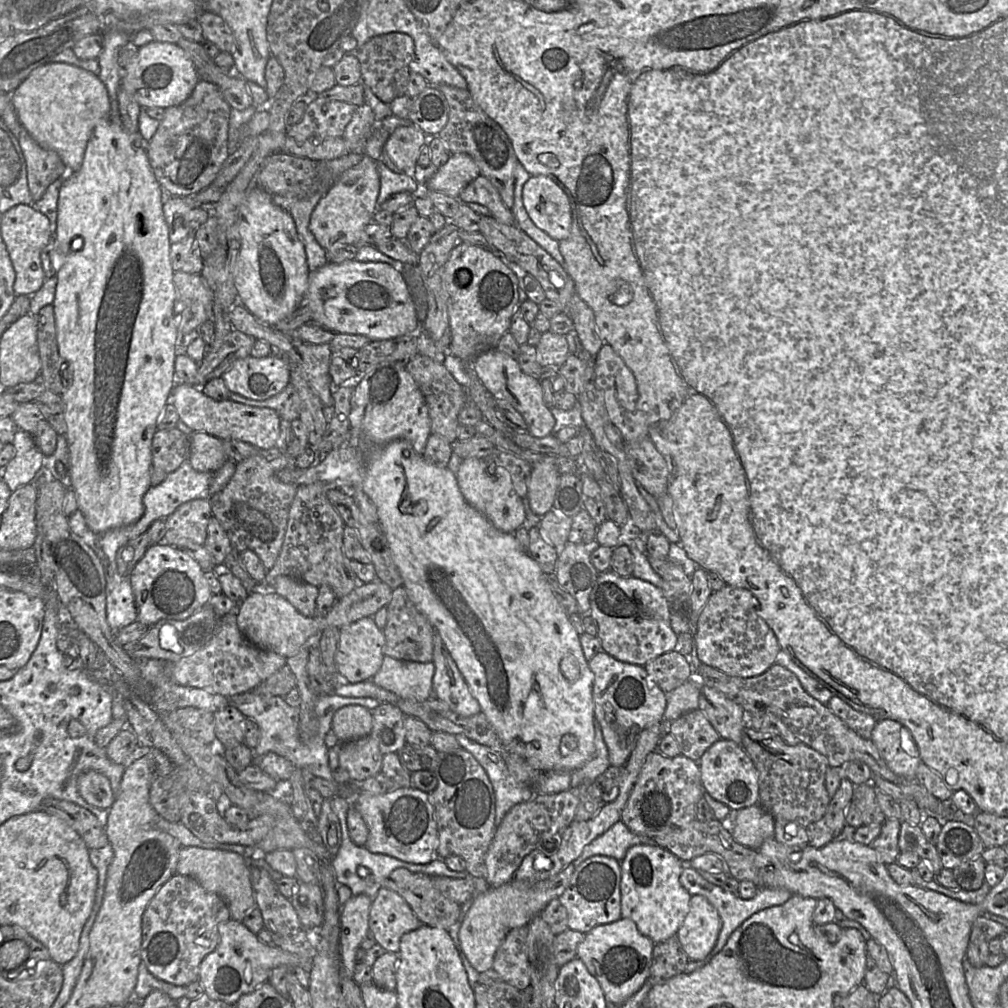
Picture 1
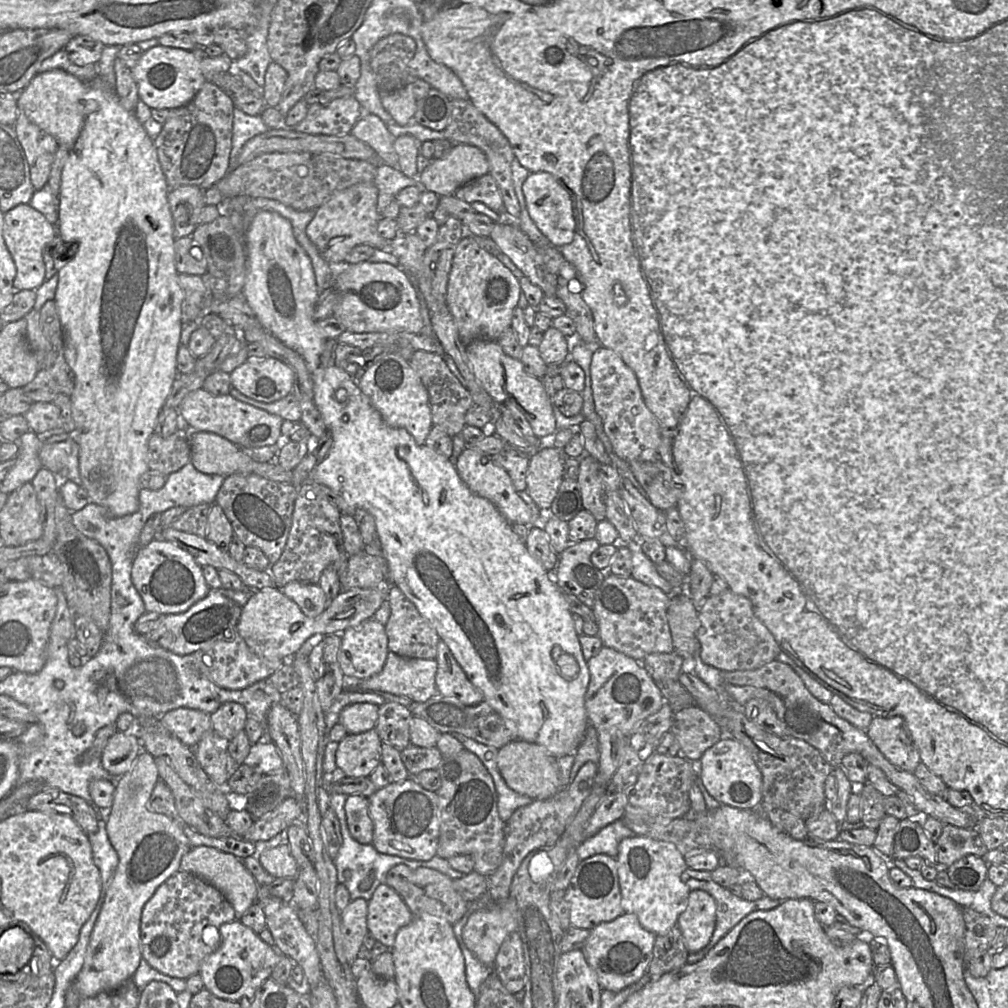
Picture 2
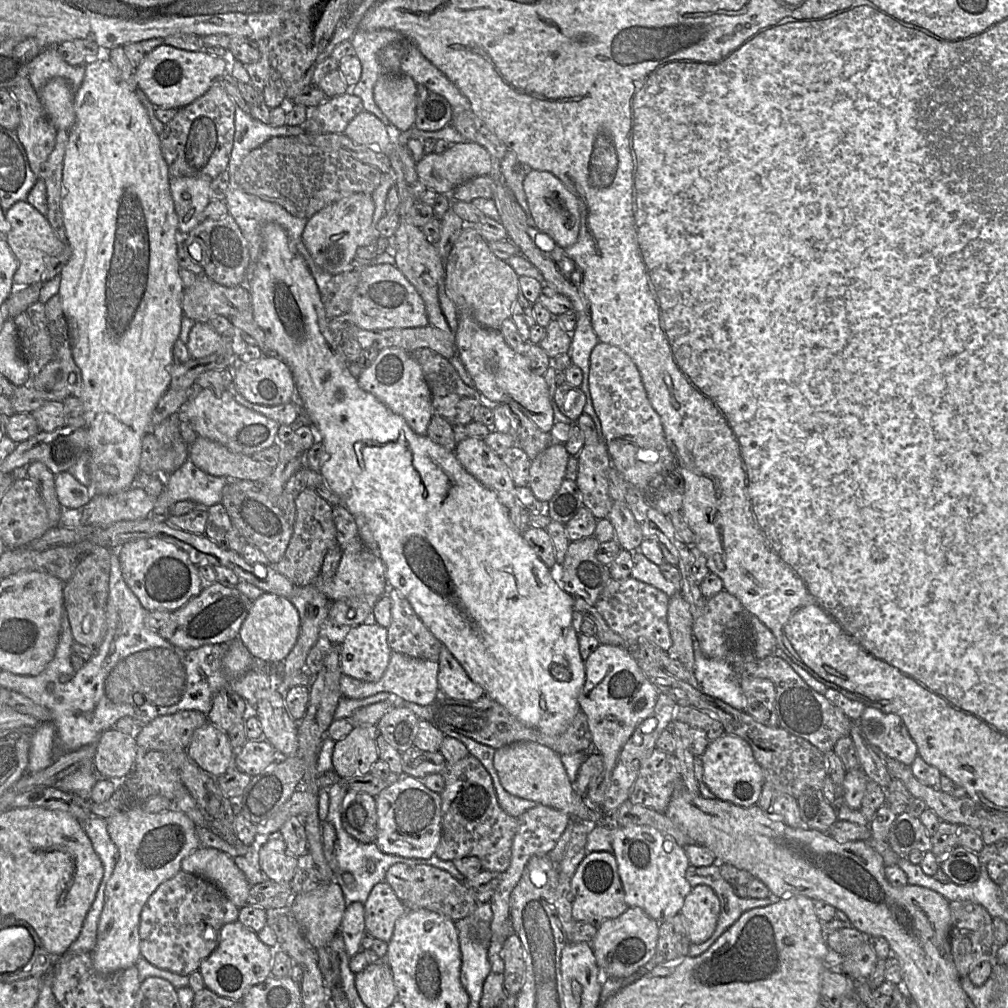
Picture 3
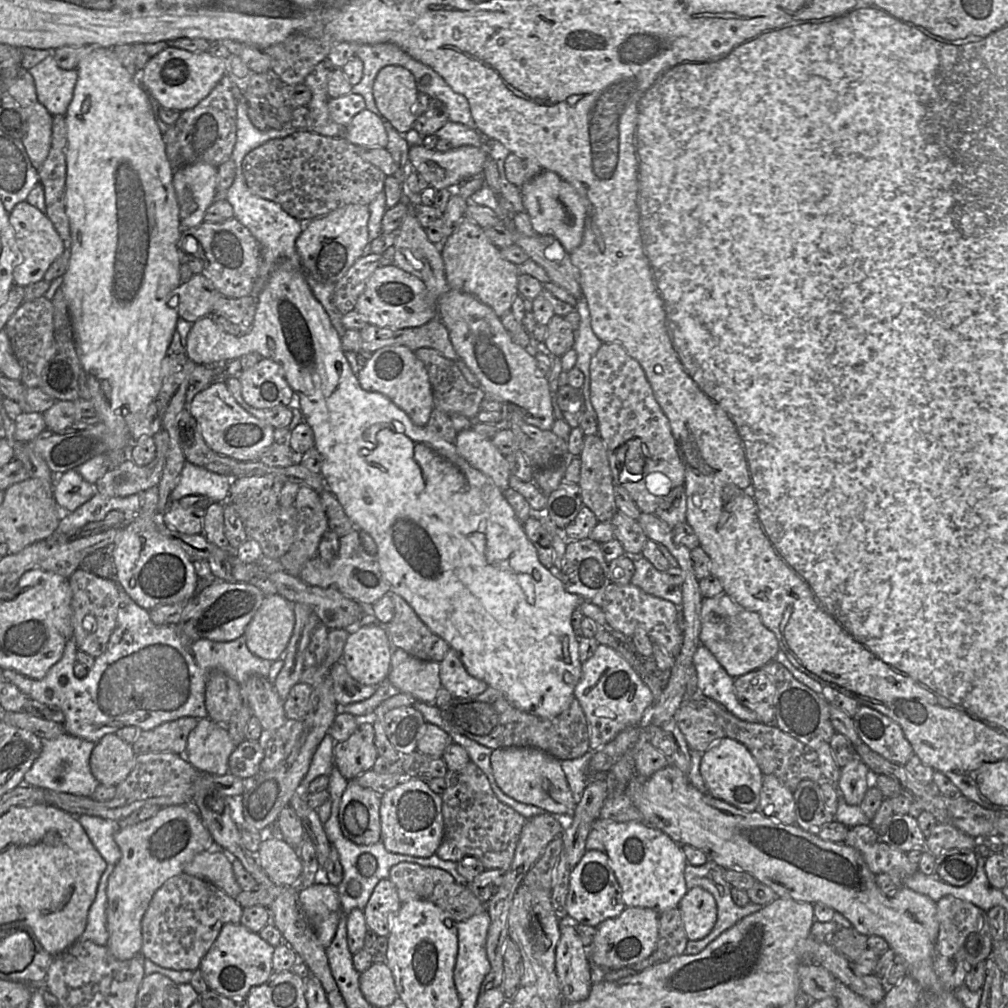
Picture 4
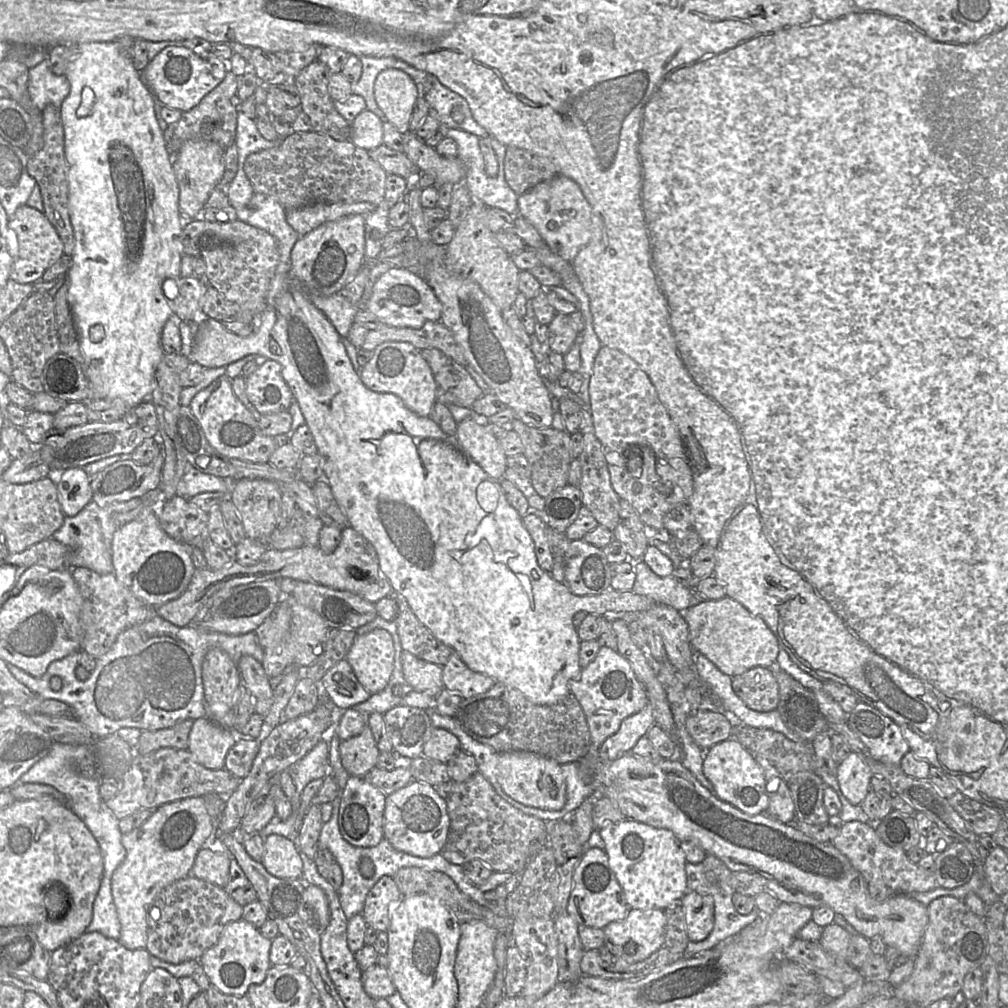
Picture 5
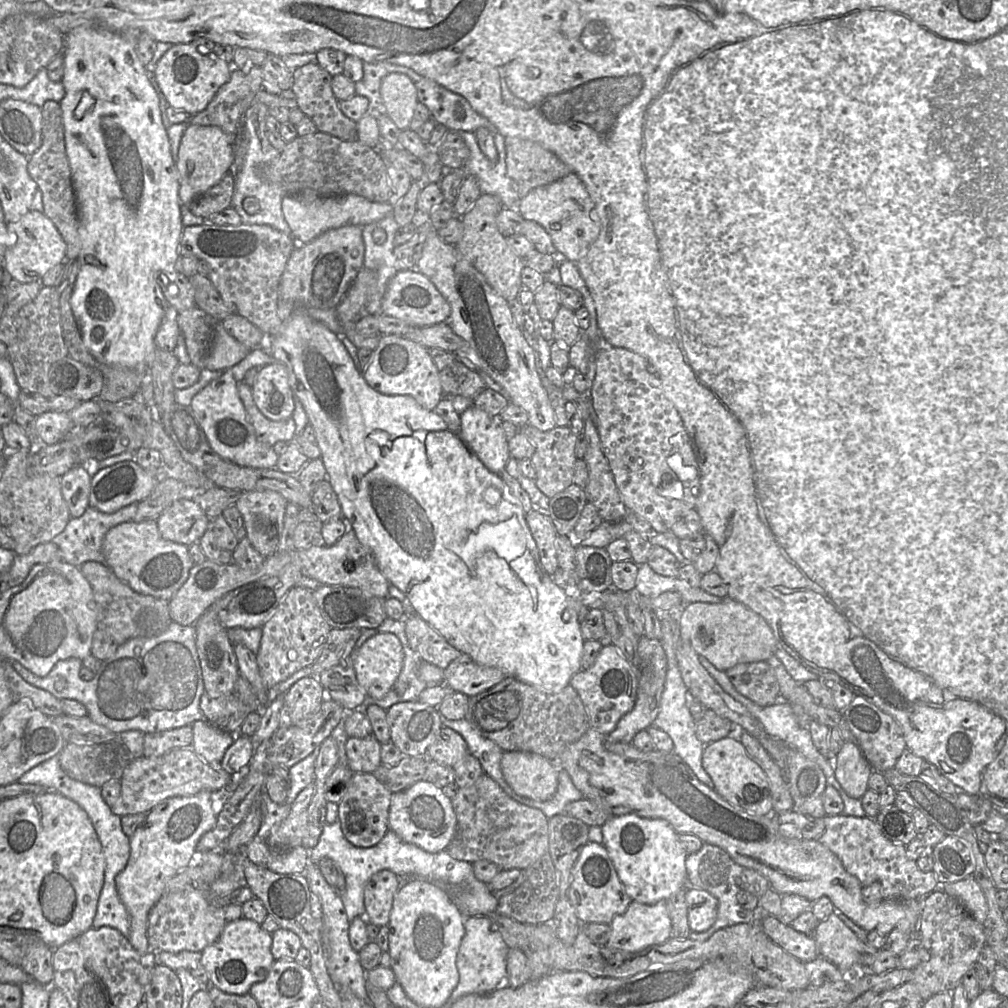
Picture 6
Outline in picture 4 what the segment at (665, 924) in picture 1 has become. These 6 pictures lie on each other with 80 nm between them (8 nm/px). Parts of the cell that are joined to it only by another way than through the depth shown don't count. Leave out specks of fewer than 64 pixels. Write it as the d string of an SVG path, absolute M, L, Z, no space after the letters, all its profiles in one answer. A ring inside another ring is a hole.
M598 818L592 829L599 833L605 846L609 866L621 887L626 908L650 908L661 914L679 906L688 891L684 878L688 862L679 844L661 830L644 823L615 822Z

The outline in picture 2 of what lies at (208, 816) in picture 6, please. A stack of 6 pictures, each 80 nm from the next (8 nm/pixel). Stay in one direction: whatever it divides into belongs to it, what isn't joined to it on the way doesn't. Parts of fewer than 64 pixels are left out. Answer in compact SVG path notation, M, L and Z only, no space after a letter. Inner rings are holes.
M141 750L129 770L116 779L112 806L100 809L107 812L106 832L119 859L92 930L84 964L74 980L81 997L109 992L132 980L142 959L142 909L157 888L180 871L181 858L191 848L179 819L148 809L148 801L159 779L154 757Z

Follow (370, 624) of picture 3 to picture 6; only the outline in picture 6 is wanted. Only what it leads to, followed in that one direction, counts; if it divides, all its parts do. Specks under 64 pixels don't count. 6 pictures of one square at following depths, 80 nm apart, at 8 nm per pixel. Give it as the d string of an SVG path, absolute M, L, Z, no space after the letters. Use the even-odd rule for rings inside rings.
M382 632L355 649L351 659L360 686L371 699L381 699L401 673L404 652L396 635Z

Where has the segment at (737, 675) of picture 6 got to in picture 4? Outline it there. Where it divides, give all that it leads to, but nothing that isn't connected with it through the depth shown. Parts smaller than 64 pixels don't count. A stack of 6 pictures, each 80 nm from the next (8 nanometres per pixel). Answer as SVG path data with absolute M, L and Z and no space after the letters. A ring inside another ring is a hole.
M753 670L734 679L738 701L756 713L759 723L773 725L776 714L776 688L762 670Z

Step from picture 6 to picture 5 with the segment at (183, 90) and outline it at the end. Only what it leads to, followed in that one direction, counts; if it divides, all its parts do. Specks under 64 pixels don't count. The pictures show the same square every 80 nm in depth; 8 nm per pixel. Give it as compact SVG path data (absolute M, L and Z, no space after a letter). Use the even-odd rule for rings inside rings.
M169 46L158 53L141 71L141 80L150 85L163 105L182 112L195 107L222 82L228 71L227 61L208 53L195 53L184 46Z

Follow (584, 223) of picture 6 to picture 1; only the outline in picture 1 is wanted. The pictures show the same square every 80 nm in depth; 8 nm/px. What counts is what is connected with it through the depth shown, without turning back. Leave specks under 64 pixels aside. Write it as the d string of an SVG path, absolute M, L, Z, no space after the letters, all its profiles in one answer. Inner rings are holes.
M545 175L531 176L523 187L524 207L533 223L551 238L561 241L570 236L572 211L567 194Z

